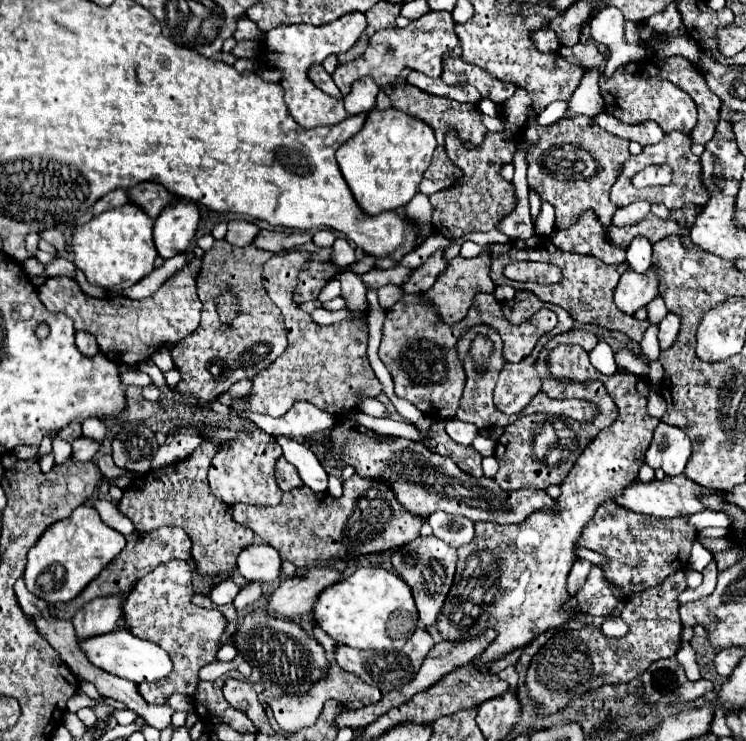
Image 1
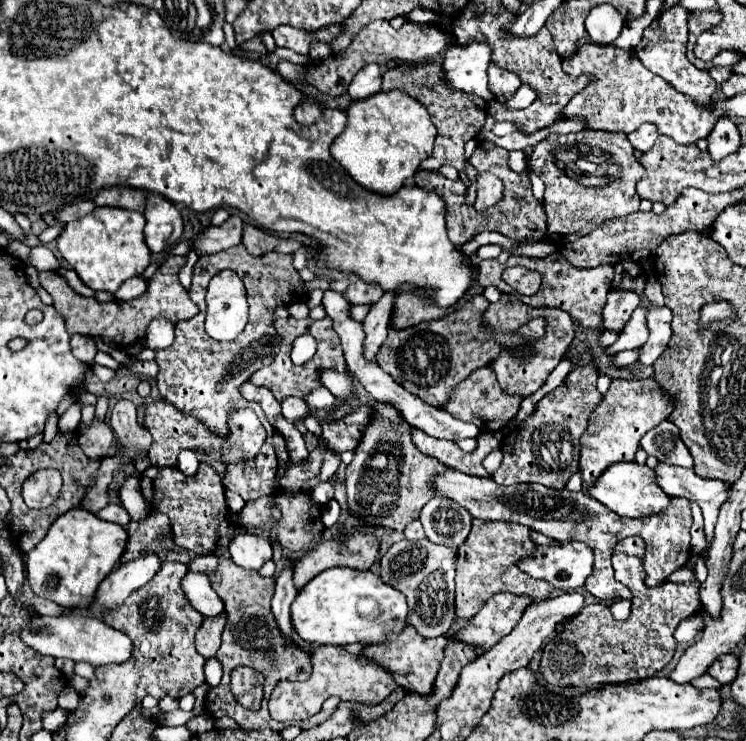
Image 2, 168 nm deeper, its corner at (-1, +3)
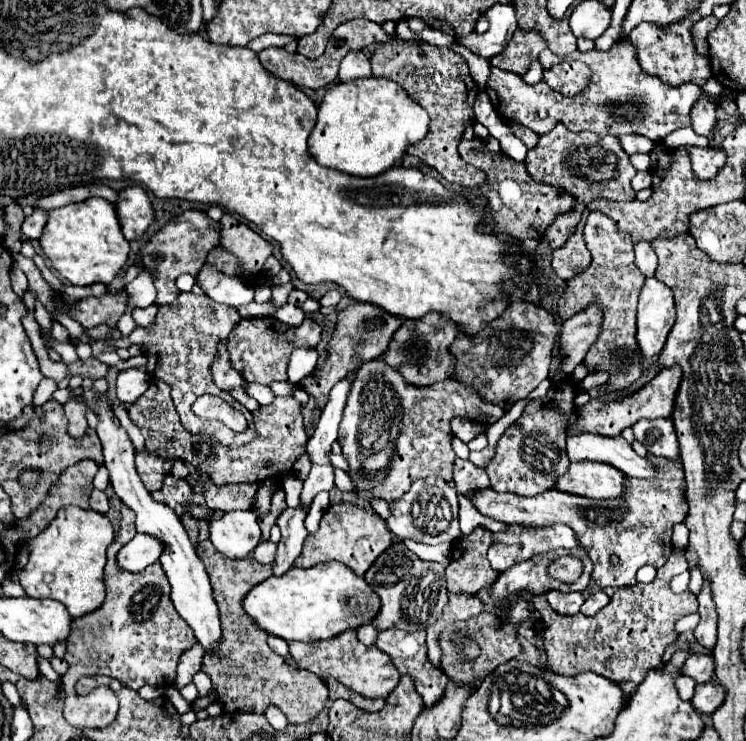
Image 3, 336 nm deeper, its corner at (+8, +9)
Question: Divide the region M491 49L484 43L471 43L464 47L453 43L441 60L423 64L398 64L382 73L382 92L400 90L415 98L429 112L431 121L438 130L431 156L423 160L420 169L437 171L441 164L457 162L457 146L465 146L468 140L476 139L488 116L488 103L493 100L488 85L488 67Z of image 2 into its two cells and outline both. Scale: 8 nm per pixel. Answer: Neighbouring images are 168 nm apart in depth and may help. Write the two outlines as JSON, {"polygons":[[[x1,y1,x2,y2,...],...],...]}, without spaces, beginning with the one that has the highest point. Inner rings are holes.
{"polygons":[[[453,43,443,54,442,82,452,91,476,94,489,103,494,99,488,85,491,61,491,49,484,43,471,43,464,47]],[[441,60,423,64,402,63,382,73,382,92,400,90,415,98,429,112,431,121,438,130,431,156,420,164,420,169,424,171,437,171,441,164,455,164,459,154,457,146,465,146,468,140,476,139,488,116,488,103,483,98,476,94,452,91,442,82,442,65]]]}

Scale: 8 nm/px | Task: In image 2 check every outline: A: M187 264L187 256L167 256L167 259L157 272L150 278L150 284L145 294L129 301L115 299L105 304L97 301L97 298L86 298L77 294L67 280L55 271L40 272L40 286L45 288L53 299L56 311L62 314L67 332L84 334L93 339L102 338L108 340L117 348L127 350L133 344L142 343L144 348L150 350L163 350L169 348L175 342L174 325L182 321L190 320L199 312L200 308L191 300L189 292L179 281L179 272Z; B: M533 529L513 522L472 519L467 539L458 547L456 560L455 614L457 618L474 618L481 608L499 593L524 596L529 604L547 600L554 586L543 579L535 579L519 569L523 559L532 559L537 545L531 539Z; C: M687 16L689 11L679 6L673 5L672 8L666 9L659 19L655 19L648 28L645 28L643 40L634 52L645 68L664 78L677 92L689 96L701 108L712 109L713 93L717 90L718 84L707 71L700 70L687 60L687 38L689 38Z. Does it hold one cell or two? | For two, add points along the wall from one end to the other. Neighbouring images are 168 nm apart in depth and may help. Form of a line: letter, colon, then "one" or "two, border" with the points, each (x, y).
A: two, border (174, 324), (169, 319), (157, 318), (145, 330), (145, 337), (142, 342)
B: one
C: one

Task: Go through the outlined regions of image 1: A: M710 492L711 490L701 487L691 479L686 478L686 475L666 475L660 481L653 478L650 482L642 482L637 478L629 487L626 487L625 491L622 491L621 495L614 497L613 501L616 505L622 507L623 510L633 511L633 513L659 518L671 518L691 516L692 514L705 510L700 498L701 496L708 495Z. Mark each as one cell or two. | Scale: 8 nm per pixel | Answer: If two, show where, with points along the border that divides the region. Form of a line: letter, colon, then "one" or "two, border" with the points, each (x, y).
A: one

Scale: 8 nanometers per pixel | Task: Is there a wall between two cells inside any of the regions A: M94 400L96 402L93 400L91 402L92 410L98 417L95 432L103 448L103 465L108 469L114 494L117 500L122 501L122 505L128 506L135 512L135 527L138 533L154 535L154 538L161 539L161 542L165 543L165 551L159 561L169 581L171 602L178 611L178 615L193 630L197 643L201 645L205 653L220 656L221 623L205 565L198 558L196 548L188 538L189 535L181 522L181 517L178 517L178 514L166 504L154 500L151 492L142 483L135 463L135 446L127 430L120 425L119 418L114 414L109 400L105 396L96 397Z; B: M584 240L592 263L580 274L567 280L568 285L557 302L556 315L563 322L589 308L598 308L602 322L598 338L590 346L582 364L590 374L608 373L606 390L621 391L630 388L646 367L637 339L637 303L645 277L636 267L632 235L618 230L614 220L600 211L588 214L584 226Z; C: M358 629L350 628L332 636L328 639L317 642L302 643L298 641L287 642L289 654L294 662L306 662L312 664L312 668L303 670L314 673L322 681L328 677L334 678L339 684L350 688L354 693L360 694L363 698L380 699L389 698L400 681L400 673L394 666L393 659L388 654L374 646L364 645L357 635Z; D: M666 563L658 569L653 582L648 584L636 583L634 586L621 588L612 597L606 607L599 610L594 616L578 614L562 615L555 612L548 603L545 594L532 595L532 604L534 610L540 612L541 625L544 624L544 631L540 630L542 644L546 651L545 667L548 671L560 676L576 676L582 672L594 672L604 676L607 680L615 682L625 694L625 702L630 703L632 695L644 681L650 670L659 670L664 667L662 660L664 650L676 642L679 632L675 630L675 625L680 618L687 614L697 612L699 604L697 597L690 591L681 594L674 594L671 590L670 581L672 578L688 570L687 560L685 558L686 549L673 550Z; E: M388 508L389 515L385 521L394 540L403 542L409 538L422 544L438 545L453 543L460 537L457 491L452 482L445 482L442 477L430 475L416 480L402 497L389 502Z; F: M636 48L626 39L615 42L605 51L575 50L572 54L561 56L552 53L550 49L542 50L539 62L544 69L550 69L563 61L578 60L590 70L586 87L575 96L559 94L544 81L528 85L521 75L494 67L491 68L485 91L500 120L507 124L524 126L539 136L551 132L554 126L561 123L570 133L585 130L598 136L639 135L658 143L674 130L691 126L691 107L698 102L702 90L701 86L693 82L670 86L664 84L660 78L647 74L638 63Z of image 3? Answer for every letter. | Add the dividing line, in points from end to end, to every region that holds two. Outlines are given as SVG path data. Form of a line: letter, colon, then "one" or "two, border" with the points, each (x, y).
A: one
B: one
C: one
D: one
E: one
F: one

